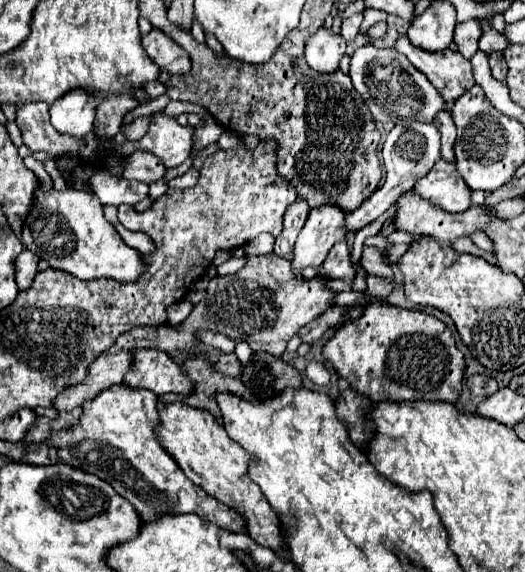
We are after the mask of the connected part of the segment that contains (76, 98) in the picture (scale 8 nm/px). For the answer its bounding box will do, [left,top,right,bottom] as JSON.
[49,90,97,138]

